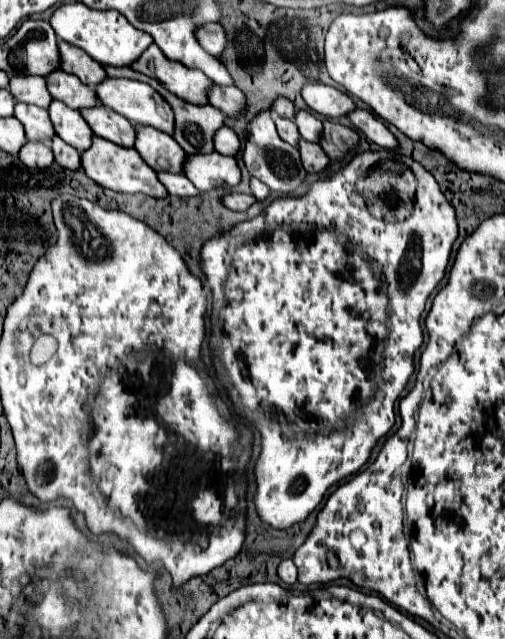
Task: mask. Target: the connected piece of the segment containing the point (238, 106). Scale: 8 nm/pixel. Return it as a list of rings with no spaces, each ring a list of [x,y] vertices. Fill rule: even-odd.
[[[212,85],[208,89],[208,103],[218,107],[224,115],[228,117],[238,117],[242,115],[244,109],[244,95],[236,87],[222,87],[222,85]]]

